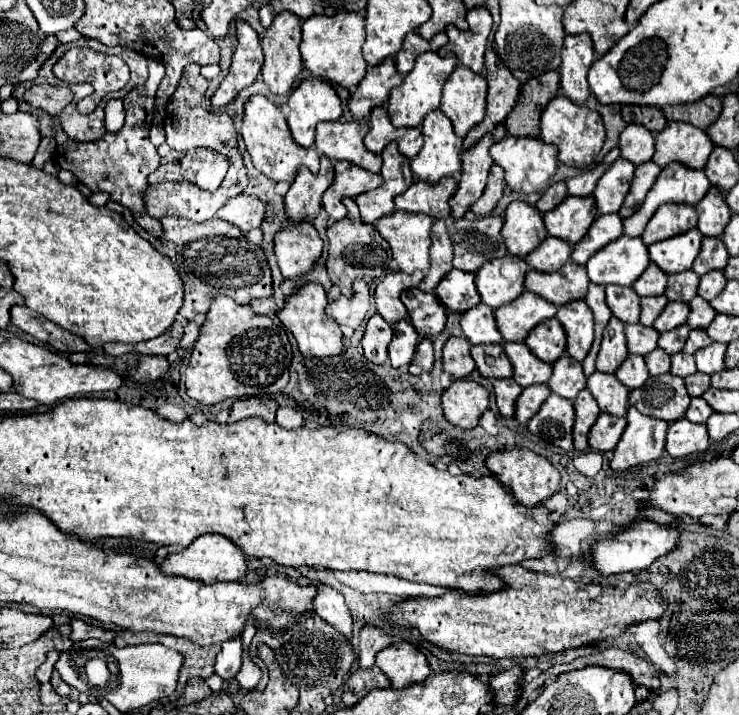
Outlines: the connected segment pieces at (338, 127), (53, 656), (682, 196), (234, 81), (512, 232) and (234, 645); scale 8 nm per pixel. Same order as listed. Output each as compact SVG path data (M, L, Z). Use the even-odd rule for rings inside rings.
M320 122L316 128L316 150L330 160L346 160L366 168L368 172L380 172L382 156L372 154L364 146L364 136L368 134L366 122Z
M52 650L52 652L46 656L46 662L36 670L36 678L38 678L38 682L42 682L42 684L50 682L50 674L52 674L52 670L54 670L56 660L58 660L58 652Z
M680 162L668 164L666 168L662 168L656 184L652 186L652 192L648 192L640 210L624 220L624 234L640 236L660 204L678 202L696 206L706 196L708 190L710 184L702 170L688 168L686 164Z
M244 20L236 22L236 32L238 32L236 36L238 42L232 56L230 72L226 74L220 88L212 96L214 110L228 106L238 96L240 90L248 88L256 80L262 66L262 48L258 44L260 42L258 34Z
M514 200L510 202L504 214L502 236L508 252L512 256L524 258L528 252L532 252L536 246L544 242L548 230L544 228L542 214L536 212L534 206L522 200Z
M226 640L222 644L220 654L216 656L214 672L220 674L224 680L230 680L238 674L242 666L242 640Z

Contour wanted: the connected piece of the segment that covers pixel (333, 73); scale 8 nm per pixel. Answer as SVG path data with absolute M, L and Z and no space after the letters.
M340 12L336 16L310 16L302 24L302 60L304 66L322 80L334 82L342 88L356 88L366 72L366 62L362 58L362 44L366 38L364 14L362 12Z

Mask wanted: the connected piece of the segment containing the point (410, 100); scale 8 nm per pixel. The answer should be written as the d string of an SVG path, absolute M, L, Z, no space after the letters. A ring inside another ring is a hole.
M426 52L422 54L418 60L416 60L416 66L412 68L412 72L404 78L404 82L394 88L390 92L390 98L388 98L388 104L386 104L386 110L388 110L388 116L392 120L392 124L398 128L414 128L414 126L420 126L424 116L432 110L436 110L440 106L440 96L442 96L442 86L444 82L448 80L448 76L452 74L452 70L456 68L458 60L454 54L446 54L446 56L438 56L436 52Z

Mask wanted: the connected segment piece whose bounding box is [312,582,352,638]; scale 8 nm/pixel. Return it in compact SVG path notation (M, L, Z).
M312 582L312 584L316 588L316 600L312 600L316 614L324 618L328 624L332 624L346 638L352 638L352 616L348 606L344 604L342 594L328 584L322 582Z

